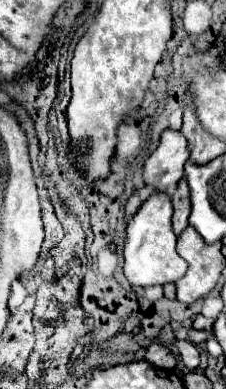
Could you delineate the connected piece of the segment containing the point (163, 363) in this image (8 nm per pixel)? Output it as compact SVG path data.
M158 341L150 343L150 347L146 349L146 361L158 369L174 369L176 367L174 355L164 345L160 345Z

